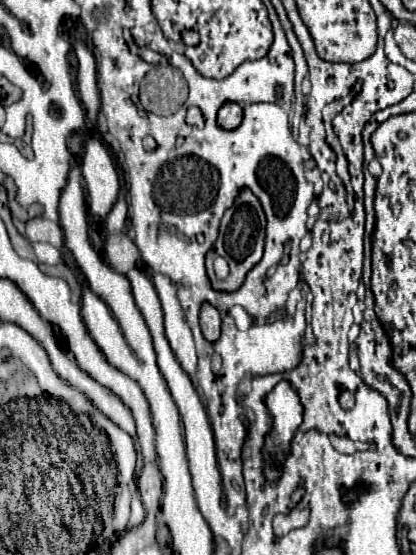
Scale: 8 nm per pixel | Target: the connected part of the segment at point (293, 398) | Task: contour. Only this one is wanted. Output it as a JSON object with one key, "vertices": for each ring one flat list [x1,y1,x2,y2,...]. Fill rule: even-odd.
{"vertices":[[287,381,277,383,275,389,267,395,265,403,273,417,273,429,265,445,265,451,269,453,269,459,265,463,265,475,267,479,277,479,279,473,271,469,271,463,281,461,281,457,287,453,291,437,303,421,303,407,299,403,297,393]]}

